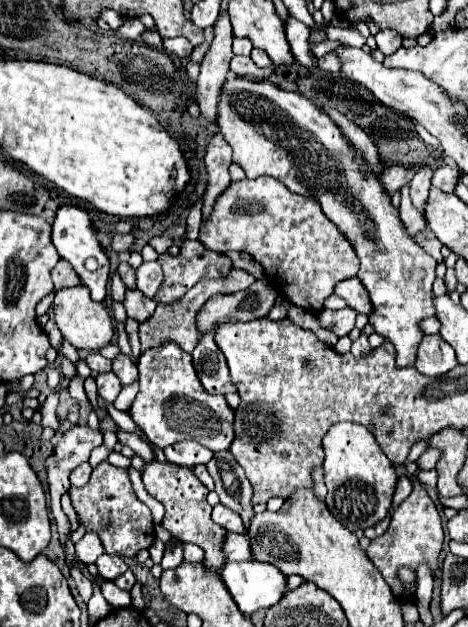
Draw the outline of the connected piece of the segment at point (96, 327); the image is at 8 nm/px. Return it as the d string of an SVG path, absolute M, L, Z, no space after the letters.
M79 284L73 288L61 288L55 292L55 324L61 330L63 338L73 344L77 350L99 350L101 346L107 346L113 336L113 320L107 312L107 308L101 302L93 302L87 286Z

